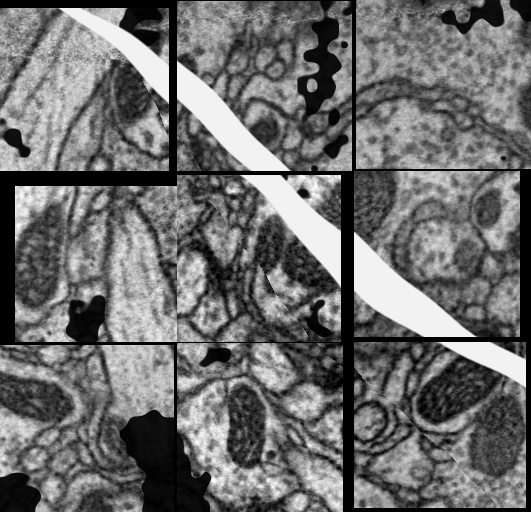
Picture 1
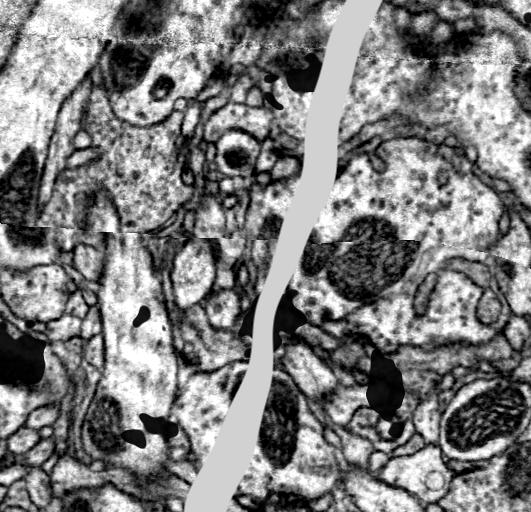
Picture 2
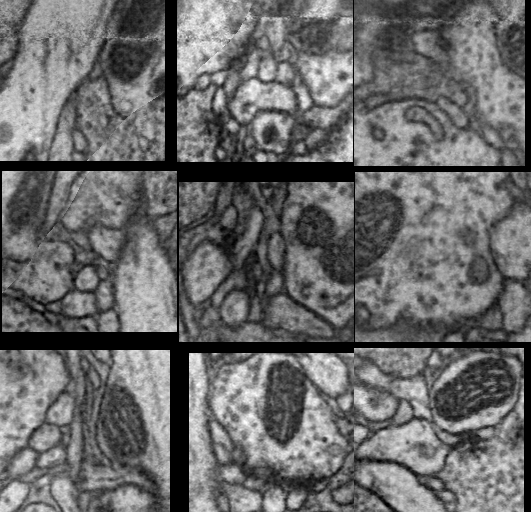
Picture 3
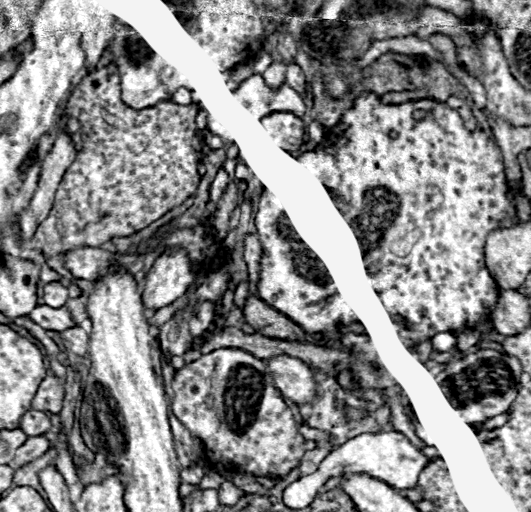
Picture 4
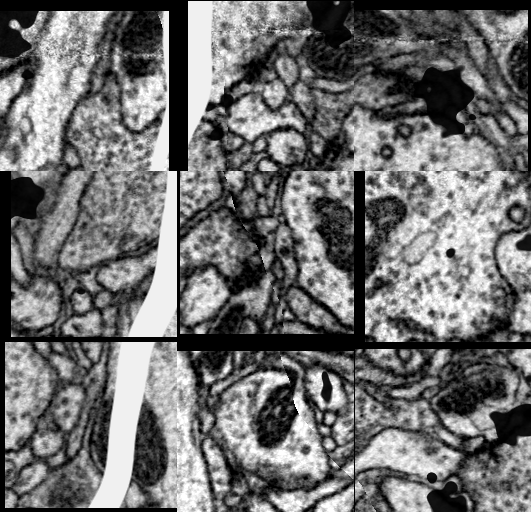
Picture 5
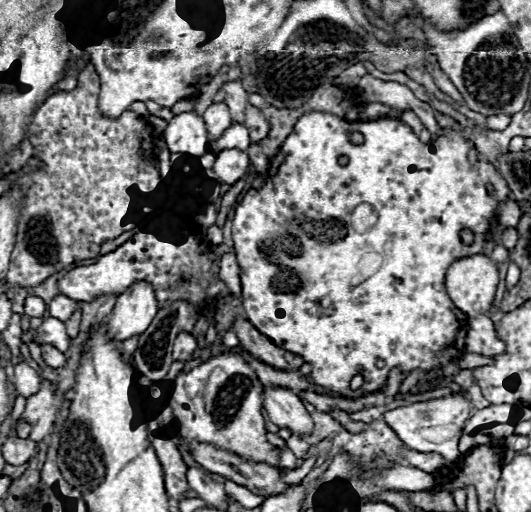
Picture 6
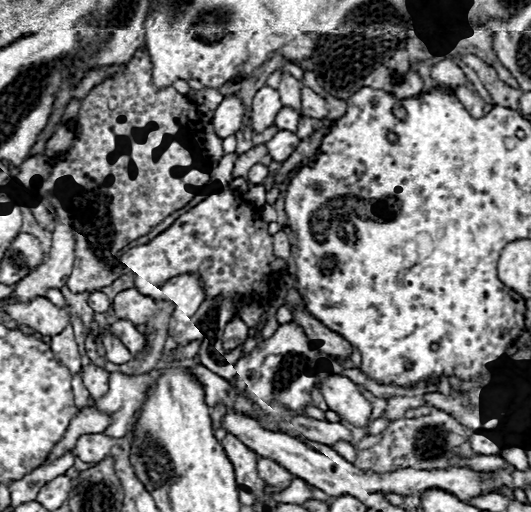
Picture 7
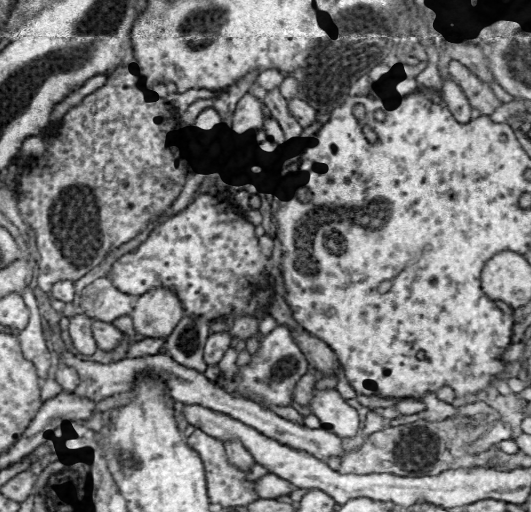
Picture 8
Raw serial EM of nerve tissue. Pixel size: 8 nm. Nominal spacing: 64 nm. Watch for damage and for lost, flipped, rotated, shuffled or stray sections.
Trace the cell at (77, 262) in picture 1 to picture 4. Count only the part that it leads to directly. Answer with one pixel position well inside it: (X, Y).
(130, 175)

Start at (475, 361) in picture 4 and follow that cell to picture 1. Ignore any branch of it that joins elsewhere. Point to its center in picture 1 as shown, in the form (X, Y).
(459, 384)

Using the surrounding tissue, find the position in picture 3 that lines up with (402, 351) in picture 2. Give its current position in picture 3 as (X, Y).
(398, 319)

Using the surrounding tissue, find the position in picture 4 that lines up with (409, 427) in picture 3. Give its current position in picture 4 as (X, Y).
(386, 436)

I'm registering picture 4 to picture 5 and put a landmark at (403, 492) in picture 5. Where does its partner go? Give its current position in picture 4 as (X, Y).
(375, 498)

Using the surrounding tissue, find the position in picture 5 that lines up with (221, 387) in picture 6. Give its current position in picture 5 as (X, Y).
(274, 395)

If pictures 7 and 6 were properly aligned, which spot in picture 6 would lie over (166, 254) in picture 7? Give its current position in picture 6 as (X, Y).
(113, 273)

